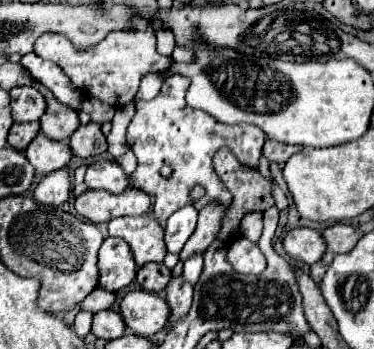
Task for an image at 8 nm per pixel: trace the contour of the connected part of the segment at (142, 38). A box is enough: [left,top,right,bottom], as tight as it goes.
[35,28,171,106]

